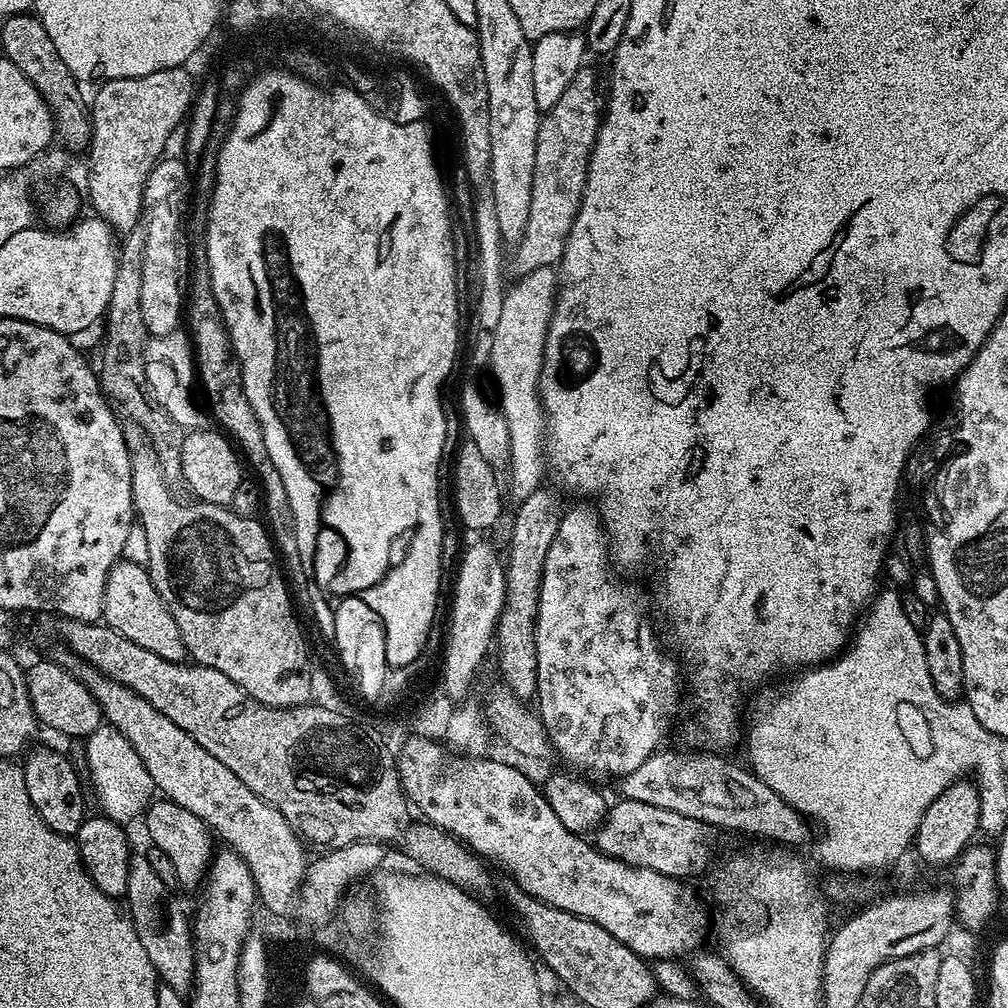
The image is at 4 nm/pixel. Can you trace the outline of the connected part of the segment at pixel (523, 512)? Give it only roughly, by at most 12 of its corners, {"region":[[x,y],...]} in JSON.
{"region":[[561,493],[515,505],[494,652],[504,684],[536,695],[536,611]]}

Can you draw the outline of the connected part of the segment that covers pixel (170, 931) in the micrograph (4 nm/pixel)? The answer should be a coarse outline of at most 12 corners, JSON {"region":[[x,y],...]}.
{"region":[[145,853],[129,857],[128,917],[159,981],[195,983],[191,923]]}

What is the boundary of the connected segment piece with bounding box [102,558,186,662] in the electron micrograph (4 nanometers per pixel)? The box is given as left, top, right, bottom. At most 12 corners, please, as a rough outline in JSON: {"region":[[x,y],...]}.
{"region":[[147,567],[108,571],[102,620],[122,638],[177,662],[178,622]]}

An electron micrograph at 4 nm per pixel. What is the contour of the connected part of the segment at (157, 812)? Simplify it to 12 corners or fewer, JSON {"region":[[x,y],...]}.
{"region":[[163,798],[148,804],[151,847],[195,891],[214,855],[197,815]]}

